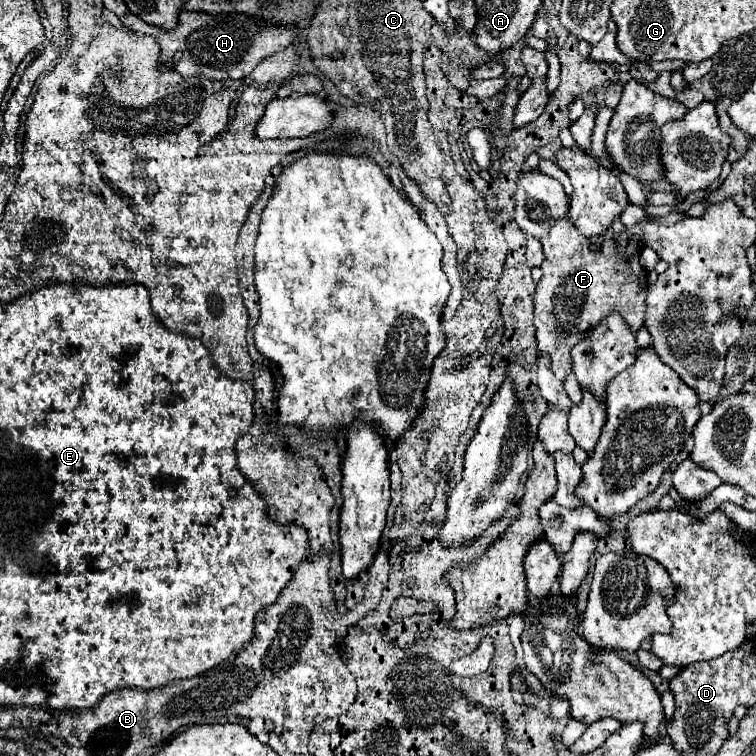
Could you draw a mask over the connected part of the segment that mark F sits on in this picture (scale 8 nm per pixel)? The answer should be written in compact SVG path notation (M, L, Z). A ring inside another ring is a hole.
M564 217L540 239L544 247L544 275L534 295L534 327L538 353L548 353L552 357L552 371L560 381L572 371L570 349L580 343L602 317L620 311L634 333L644 325L648 277L646 269L640 265L642 243L632 229L624 229L618 235L606 229L604 237L600 249L594 251L590 241L578 233L568 217Z

